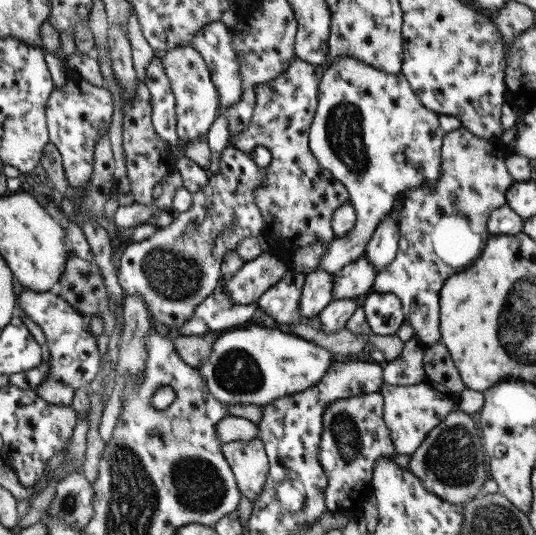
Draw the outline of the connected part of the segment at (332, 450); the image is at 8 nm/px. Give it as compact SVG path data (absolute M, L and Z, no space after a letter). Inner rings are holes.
M379 392L350 398L339 398L331 402L322 413L322 432L318 447L318 462L327 478L324 489L326 510L330 512L342 512L342 514L358 514L362 512L362 504L367 504L368 490L370 490L370 476L377 458L393 459L397 455L393 447L388 429L383 421L383 396Z

